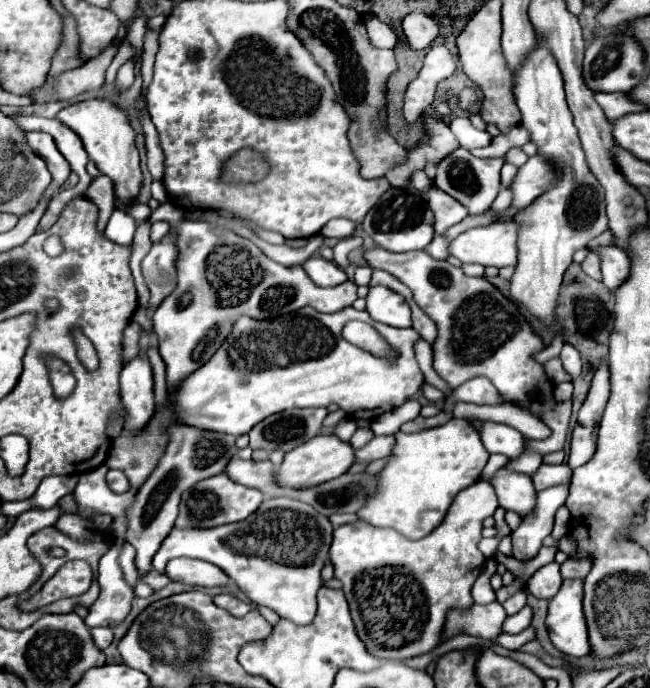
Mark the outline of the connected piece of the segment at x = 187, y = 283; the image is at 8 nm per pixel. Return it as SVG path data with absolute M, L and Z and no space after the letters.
M171 200L163 202L153 212L151 222L155 220L167 220L171 230L179 236L177 290L163 300L151 318L153 332L159 340L159 354L167 366L169 392L175 392L185 376L191 376L209 362L229 334L233 322L243 314L263 320L295 312L303 306L311 306L317 312L337 312L351 306L358 298L357 284L349 282L347 274L329 260L309 258L303 264L305 270L301 266L281 266L269 260L253 242L229 230L207 222L179 220L179 208Z

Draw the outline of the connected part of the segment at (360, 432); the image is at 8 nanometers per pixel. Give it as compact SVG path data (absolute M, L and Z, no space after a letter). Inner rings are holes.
M357 428L350 440L350 444L354 449L359 449L365 446L373 437L374 434L370 428Z

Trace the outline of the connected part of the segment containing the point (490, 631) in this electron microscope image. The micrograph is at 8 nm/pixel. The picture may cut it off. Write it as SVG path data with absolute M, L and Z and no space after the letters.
M497 600L491 602L491 604L474 604L469 610L461 612L451 610L449 616L447 616L445 634L455 636L459 632L465 632L465 634L471 634L475 638L483 638L483 640L491 642L489 650L503 652L503 648L499 648L493 642L503 632L505 618L507 618L507 614Z

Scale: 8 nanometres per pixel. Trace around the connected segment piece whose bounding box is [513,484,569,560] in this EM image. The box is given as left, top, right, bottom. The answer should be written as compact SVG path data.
M559 484L537 492L537 502L533 510L521 520L519 528L513 532L513 556L517 560L535 558L543 538L551 534L555 512L565 504L569 496L569 484Z

